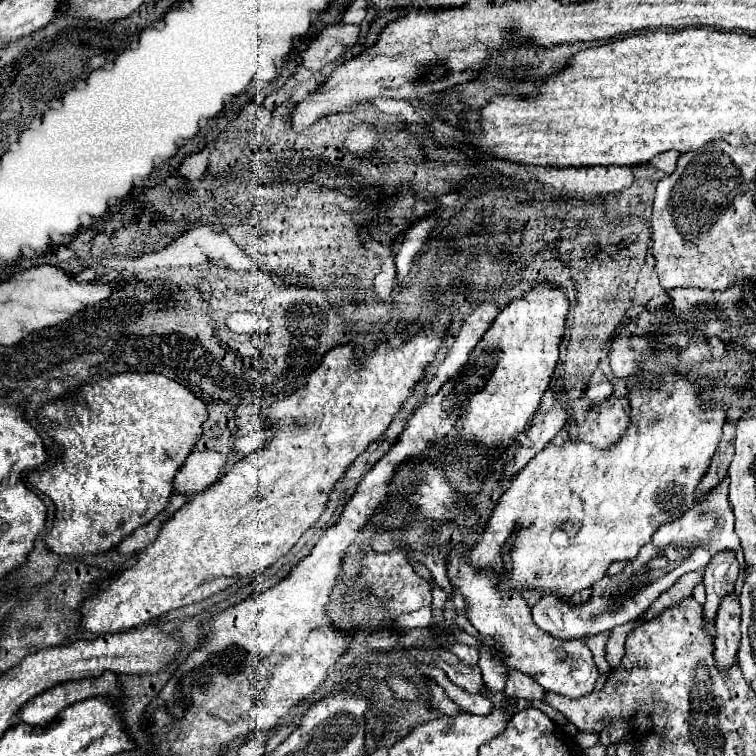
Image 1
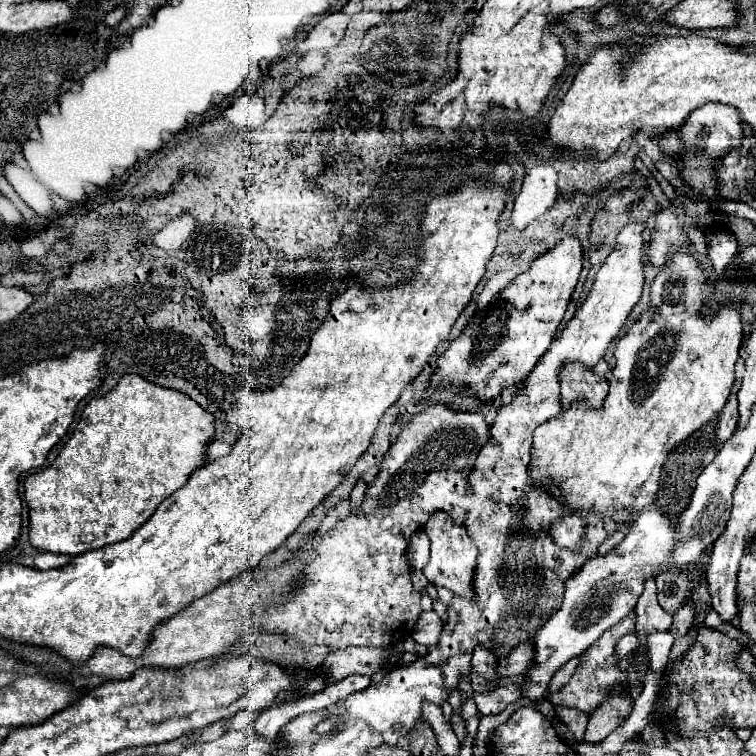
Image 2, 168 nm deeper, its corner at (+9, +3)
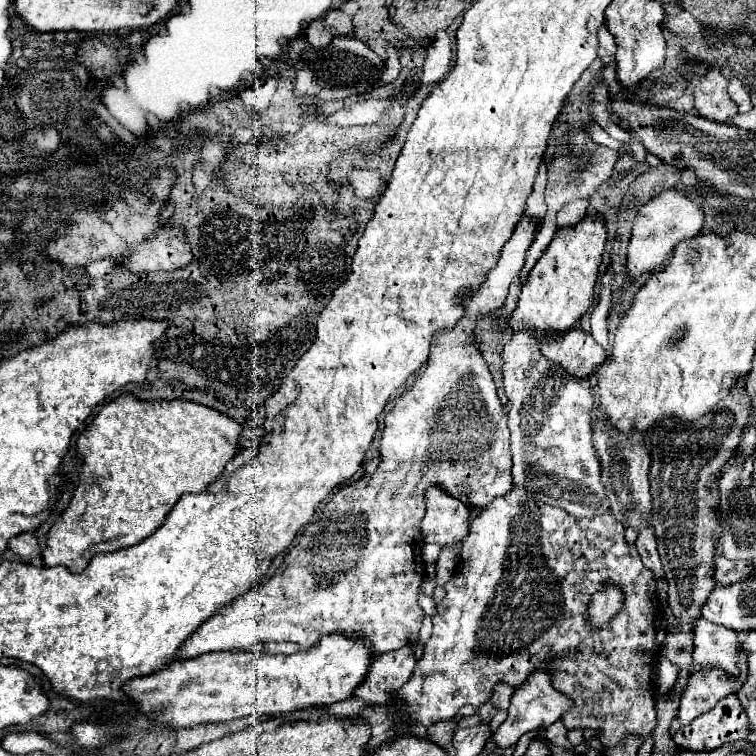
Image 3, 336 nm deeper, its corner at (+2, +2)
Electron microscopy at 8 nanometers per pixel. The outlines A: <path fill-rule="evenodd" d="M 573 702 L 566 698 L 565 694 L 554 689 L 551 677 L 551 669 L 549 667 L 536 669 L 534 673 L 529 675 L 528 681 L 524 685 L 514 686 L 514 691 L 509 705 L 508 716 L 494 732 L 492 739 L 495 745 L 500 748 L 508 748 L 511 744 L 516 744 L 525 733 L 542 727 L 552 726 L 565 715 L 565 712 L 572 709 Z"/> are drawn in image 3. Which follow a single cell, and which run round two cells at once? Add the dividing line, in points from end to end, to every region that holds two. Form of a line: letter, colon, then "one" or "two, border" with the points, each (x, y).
A: one

